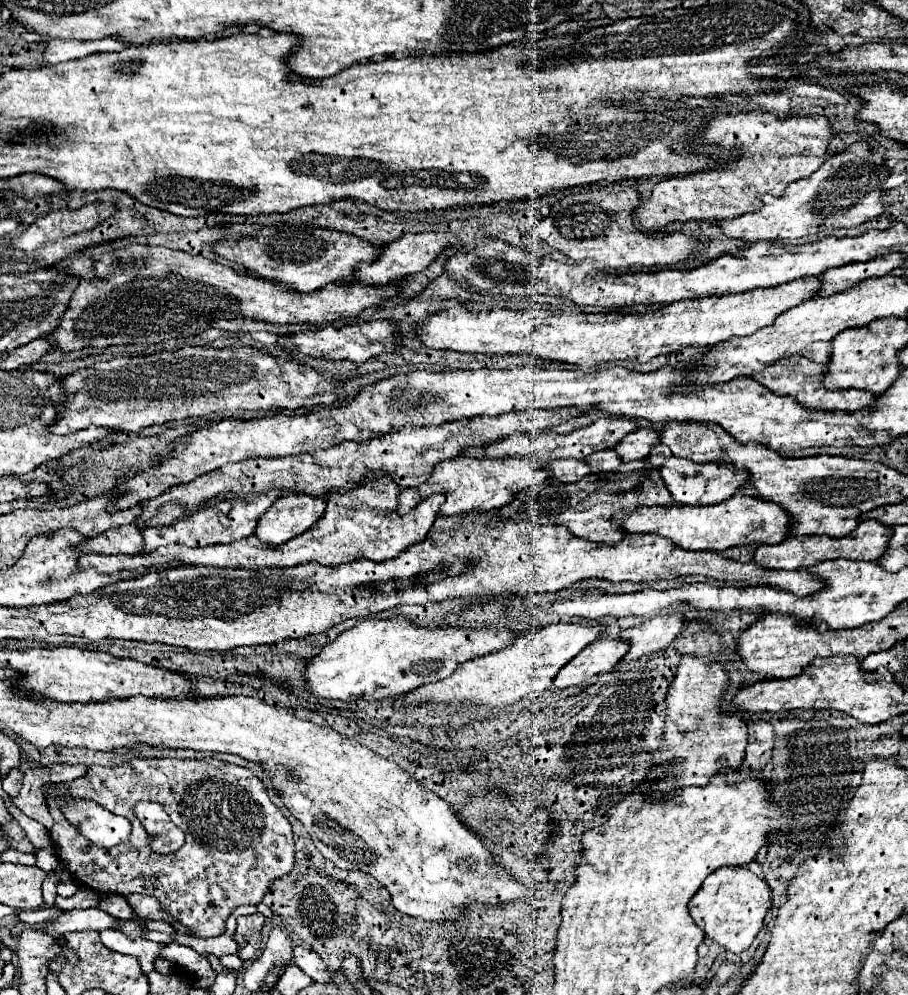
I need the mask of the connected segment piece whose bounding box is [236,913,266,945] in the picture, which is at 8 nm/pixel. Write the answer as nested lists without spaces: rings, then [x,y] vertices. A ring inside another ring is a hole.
[[[254,913],[254,915],[244,915],[244,917],[238,917],[238,931],[236,931],[236,941],[242,945],[244,943],[244,937],[252,931],[260,931],[262,925],[264,925],[266,917],[262,913]]]

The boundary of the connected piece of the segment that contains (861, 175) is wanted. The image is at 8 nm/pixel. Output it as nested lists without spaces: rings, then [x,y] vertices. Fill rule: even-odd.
[[[854,143],[846,151],[828,157],[826,163],[820,165],[812,175],[794,181],[784,195],[762,195],[762,207],[758,211],[716,221],[712,225],[718,225],[726,237],[742,239],[748,245],[756,241],[786,241],[822,231],[856,227],[860,223],[872,221],[884,211],[882,197],[886,191],[880,189],[880,183],[888,177],[888,171],[882,169],[882,163],[884,159],[868,151],[866,143]]]

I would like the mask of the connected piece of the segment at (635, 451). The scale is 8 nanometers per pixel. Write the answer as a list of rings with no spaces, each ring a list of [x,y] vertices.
[[[642,427],[638,431],[634,431],[632,435],[624,437],[624,443],[618,443],[614,447],[614,451],[620,453],[622,461],[638,461],[638,459],[646,459],[652,451],[652,447],[656,447],[656,443],[660,443],[660,433],[652,427]]]

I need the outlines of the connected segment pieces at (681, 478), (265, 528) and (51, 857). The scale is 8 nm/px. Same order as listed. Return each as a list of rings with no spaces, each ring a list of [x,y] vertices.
[[[672,456],[660,468],[661,477],[666,479],[666,487],[680,505],[716,505],[734,495],[746,481],[748,471],[736,471],[736,467],[726,461],[696,463],[692,460]]]
[[[316,495],[280,497],[256,525],[256,537],[270,545],[286,543],[308,531],[322,515],[326,501]]]
[[[40,849],[40,851],[36,851],[34,857],[36,857],[36,867],[40,867],[40,869],[46,871],[46,873],[50,873],[50,871],[54,871],[54,869],[58,867],[58,859],[56,859],[56,855],[50,853],[48,849]]]

